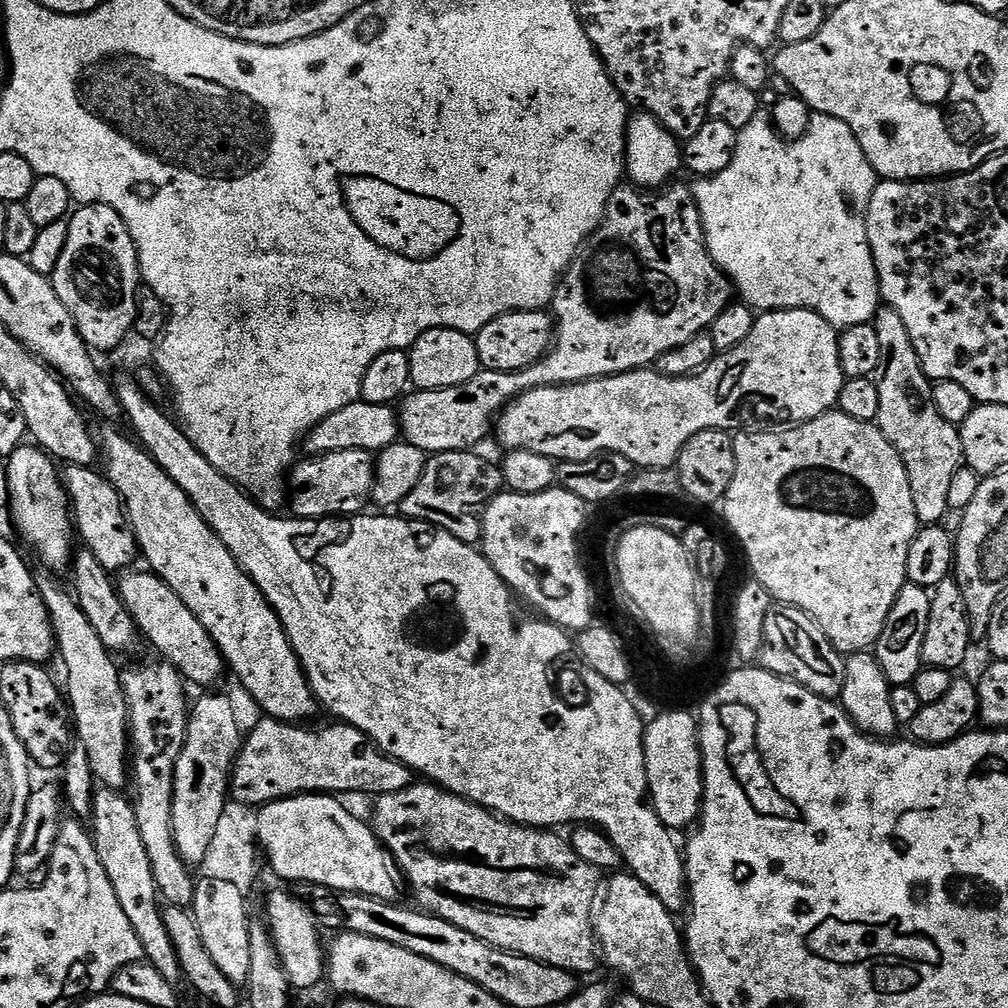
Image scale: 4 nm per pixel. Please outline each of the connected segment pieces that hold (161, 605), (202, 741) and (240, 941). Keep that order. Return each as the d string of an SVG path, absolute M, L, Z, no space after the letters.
M151 570L136 571L125 571L119 577L118 587L122 602L126 610L130 610L141 637L149 640L164 655L161 657L180 671L189 685L197 684L200 690L219 685L216 683L223 678L224 672L226 676L226 661L206 626L194 618L194 610L190 610L174 590L170 590L161 576Z
M220 690L205 691L191 705L184 749L174 770L174 842L180 857L190 866L199 866L209 853L224 805L230 800L232 770L242 747L242 734L234 722L230 696L216 691Z
M199 877L196 881L195 898L191 909L198 922L199 934L217 963L222 974L237 986L247 985L250 978L250 917L246 912L246 894L235 885L213 878Z

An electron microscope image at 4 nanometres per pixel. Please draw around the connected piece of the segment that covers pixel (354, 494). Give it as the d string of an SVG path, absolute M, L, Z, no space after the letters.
M342 450L334 454L302 460L290 472L292 484L296 487L292 492L292 498L290 494L293 517L302 520L347 518L363 513L367 509L364 507L372 500L372 487L376 481L373 453L362 450Z

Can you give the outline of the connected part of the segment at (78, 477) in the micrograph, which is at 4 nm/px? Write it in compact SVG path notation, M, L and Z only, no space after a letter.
M67 465L62 472L64 488L68 491L75 531L79 539L80 536L84 539L83 547L88 548L98 562L102 562L107 572L120 574L131 569L135 565L132 563L138 560L136 535L132 532L118 490L103 471L96 471L95 467Z

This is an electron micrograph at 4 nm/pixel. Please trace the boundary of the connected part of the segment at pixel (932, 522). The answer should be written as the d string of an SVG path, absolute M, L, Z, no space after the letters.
M881 306L876 311L876 319L872 321L872 325L874 330L878 330L878 343L882 350L882 371L878 376L878 418L875 423L880 433L890 442L890 446L898 450L906 466L906 474L910 478L910 494L914 494L914 514L918 514L921 525L936 526L943 521L940 519L944 515L949 515L950 482L964 464L960 429L957 425L946 422L942 414L938 414L938 406L934 406L932 393L933 381L924 372L922 362L914 350L914 342L910 342L910 330L906 330L906 322L902 322L898 310Z

